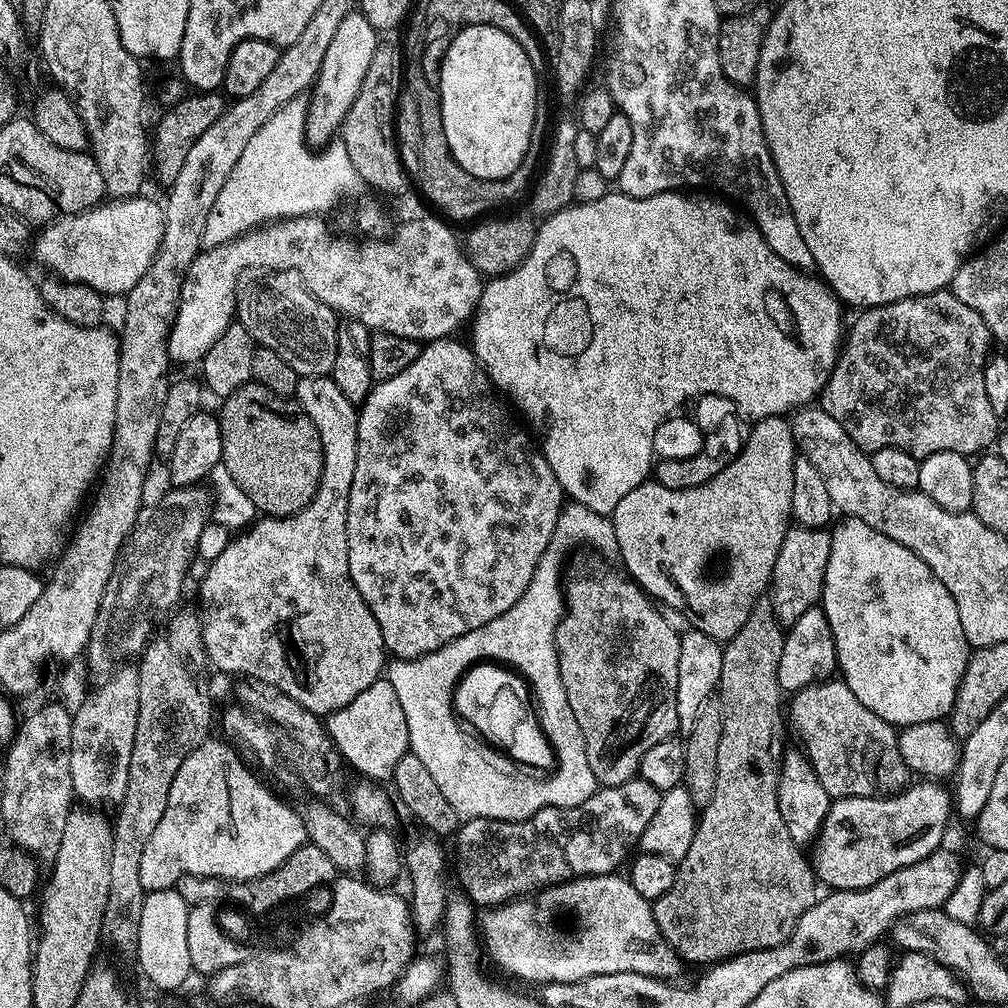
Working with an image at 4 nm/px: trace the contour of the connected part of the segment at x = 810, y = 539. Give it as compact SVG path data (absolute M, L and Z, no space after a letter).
M792 526L778 550L776 565L772 571L776 609L779 619L790 626L806 610L817 607L824 595L826 564L830 562L833 533L824 526Z

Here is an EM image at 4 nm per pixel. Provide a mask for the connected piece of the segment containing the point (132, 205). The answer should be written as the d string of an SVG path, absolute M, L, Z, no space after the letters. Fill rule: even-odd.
M144 194L127 198L116 198L111 202L80 212L76 215L62 215L51 221L40 232L36 240L36 256L49 268L49 273L71 284L85 284L105 297L123 297L140 281L150 266L164 233L164 210L159 203L147 200Z

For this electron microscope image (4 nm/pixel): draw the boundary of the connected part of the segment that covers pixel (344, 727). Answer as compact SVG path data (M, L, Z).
M386 678L366 686L366 690L362 690L354 702L331 713L327 717L326 727L329 738L343 759L360 771L363 777L373 781L391 781L394 766L398 766L398 758L410 751L406 714L402 714L402 702L398 702L398 694Z

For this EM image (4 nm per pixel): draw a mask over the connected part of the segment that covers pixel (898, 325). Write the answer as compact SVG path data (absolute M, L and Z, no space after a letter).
M950 290L927 292L921 296L908 296L905 300L899 300L893 304L883 304L877 308L866 308L859 313L860 316L852 324L852 329L847 329L846 339L843 341L836 365L832 367L832 373L828 375L828 383L824 385L822 393L822 407L830 412L832 417L844 425L848 435L869 453L877 452L880 448L902 448L911 456L923 458L939 452L963 452L965 454L983 453L997 443L998 418L990 406L990 398L986 398L986 382L984 381L984 363L988 361L990 349L988 340L990 333L986 322L975 312L966 306Z

